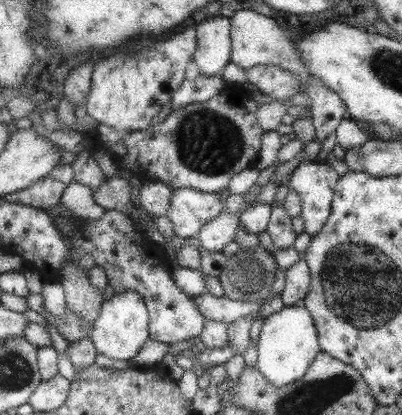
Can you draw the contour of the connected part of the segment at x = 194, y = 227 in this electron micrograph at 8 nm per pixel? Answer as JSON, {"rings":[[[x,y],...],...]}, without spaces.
{"rings":[[[192,188],[175,189],[170,196],[170,207],[167,213],[168,219],[172,222],[174,234],[182,239],[197,237],[207,221],[218,217],[219,213],[225,210],[225,202],[226,198],[216,192],[204,193]]]}

